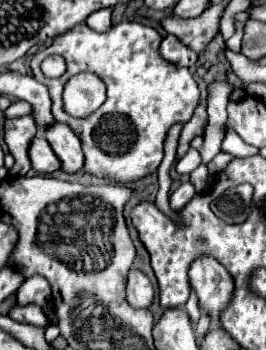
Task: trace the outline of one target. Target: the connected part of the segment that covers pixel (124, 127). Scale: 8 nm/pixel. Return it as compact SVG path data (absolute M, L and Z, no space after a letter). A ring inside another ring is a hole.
M131 21L113 25L113 29L109 33L97 33L97 31L89 29L85 23L81 23L81 25L73 27L71 31L55 37L51 45L37 51L31 59L31 69L33 69L35 79L49 87L51 101L53 101L53 117L57 121L63 119L73 129L73 133L79 137L79 141L83 145L83 153L85 153L83 171L91 173L93 177L99 177L99 179L105 179L111 183L131 183L131 181L143 179L145 175L157 171L157 167L163 159L163 143L165 143L169 127L175 123L187 123L199 103L199 87L197 87L191 71L187 67L177 67L161 57L161 53L159 53L161 39L163 37L153 27L145 27L145 25L131 23ZM51 53L59 53L67 65L67 71L59 79L45 79L45 75L41 73L41 61ZM81 71L91 71L91 73L99 75L107 85L107 101L95 113L87 115L85 119L67 115L63 111L63 101L61 101L65 81L71 75L77 75Z

